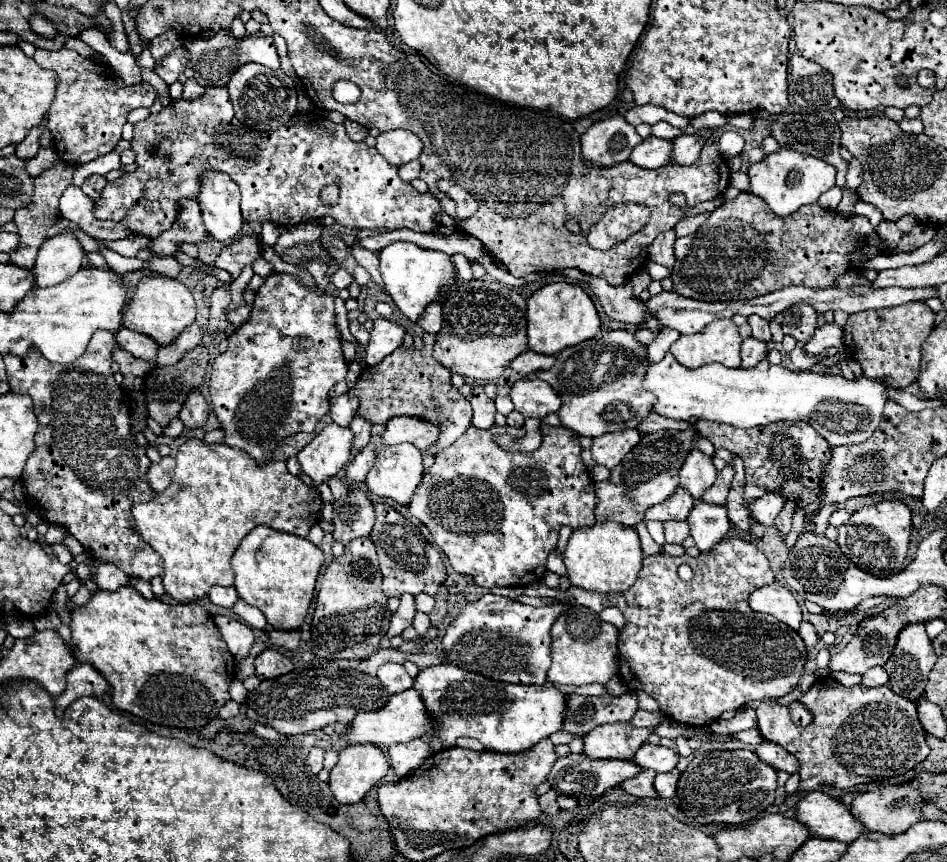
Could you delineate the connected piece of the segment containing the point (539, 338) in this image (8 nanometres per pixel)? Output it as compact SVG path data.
M552 282L552 284L542 286L540 290L536 290L528 298L528 346L530 346L530 350L534 350L538 354L558 354L566 346L576 346L576 344L584 342L584 340L594 338L598 332L600 332L600 318L598 318L598 312L594 308L594 302L576 284Z

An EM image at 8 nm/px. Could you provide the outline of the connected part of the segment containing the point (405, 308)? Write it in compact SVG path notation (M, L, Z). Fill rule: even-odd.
M394 242L382 248L380 272L386 284L386 292L410 322L418 322L428 304L442 300L442 288L450 288L456 284L456 268L450 256L446 256L444 252L420 248L412 242Z

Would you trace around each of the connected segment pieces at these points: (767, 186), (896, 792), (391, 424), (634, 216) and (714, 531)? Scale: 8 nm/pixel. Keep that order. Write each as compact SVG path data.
M780 148L778 152L768 154L762 162L752 164L748 176L750 176L750 192L764 198L764 202L770 204L774 214L788 216L794 214L800 206L814 204L820 198L820 194L830 190L834 186L836 168L832 168L820 158L802 156L794 150Z
M898 784L898 786L884 786L884 788L878 788L874 792L858 794L850 806L850 812L864 824L866 830L894 836L894 834L906 832L912 824L916 824L920 820L922 804L924 804L924 800L914 786Z
M394 416L386 422L386 430L382 434L384 444L402 444L410 442L420 450L428 450L430 444L436 442L438 428L428 424L428 420L420 420L418 416Z
M616 204L608 208L602 218L590 226L588 244L596 250L608 250L628 240L628 236L640 232L640 228L644 228L644 224L648 222L648 216L650 208L644 204Z
M696 502L688 516L688 526L698 550L706 552L714 544L718 544L730 530L728 510L724 506Z

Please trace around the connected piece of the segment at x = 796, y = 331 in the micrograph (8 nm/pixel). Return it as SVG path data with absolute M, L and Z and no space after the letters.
M804 302L792 304L786 312L780 312L774 318L774 322L778 322L782 326L784 334L790 334L800 344L804 344L806 340L812 338L812 334L816 330L816 320L818 320L816 310Z

